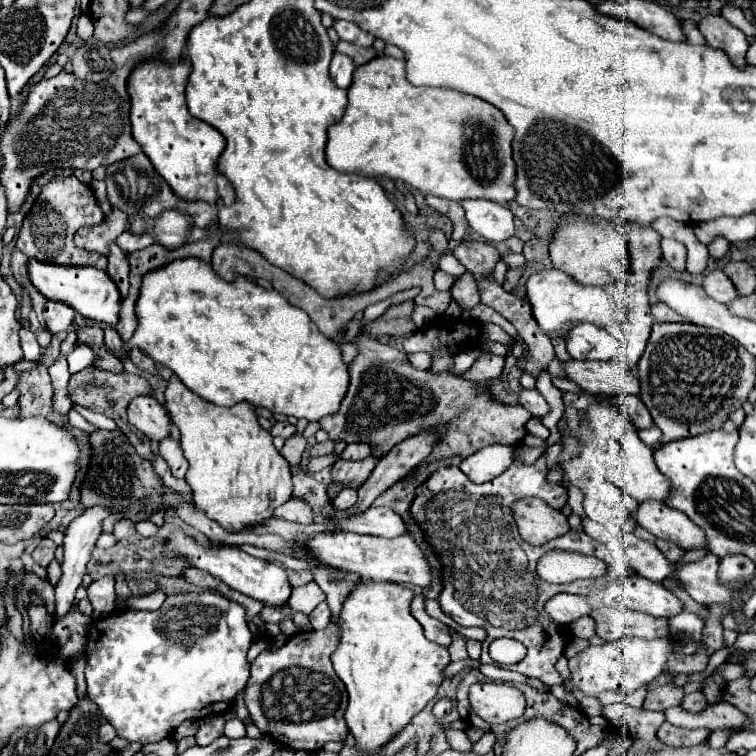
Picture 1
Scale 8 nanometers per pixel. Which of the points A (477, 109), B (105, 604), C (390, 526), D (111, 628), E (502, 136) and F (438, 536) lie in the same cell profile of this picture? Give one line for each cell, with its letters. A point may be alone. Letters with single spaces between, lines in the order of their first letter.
A E
B
C
D
F

